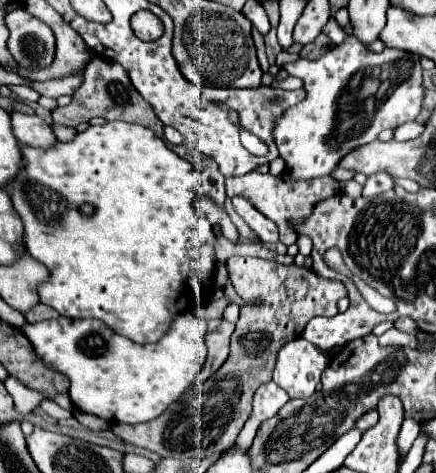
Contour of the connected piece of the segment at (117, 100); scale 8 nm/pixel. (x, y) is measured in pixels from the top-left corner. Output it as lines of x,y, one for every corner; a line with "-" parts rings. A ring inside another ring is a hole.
95,57
87,65
85,81
83,81
81,89
77,89
73,93
73,101
67,107
57,107
53,111
53,121
59,125
67,125
67,127
77,127
79,123
87,123
93,117
103,117
107,121
139,123
139,125
149,127
155,133
159,133
159,137
163,137
163,123
155,117
155,111
151,109
151,105
147,105
147,101
131,85
127,71
119,63
107,61
101,57

